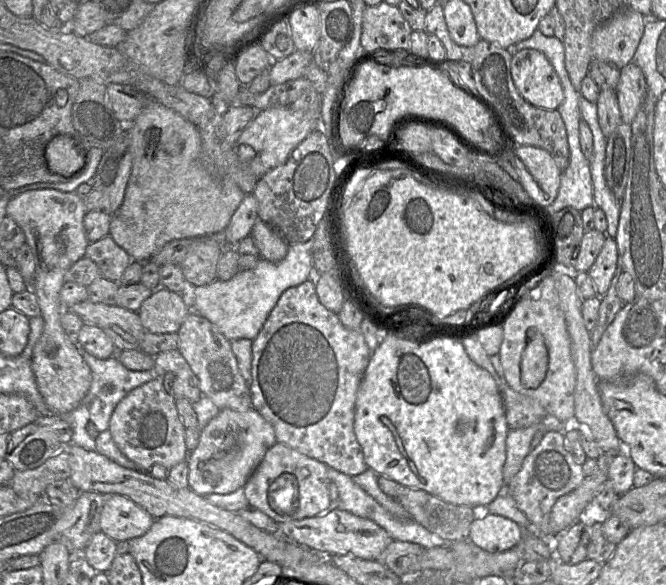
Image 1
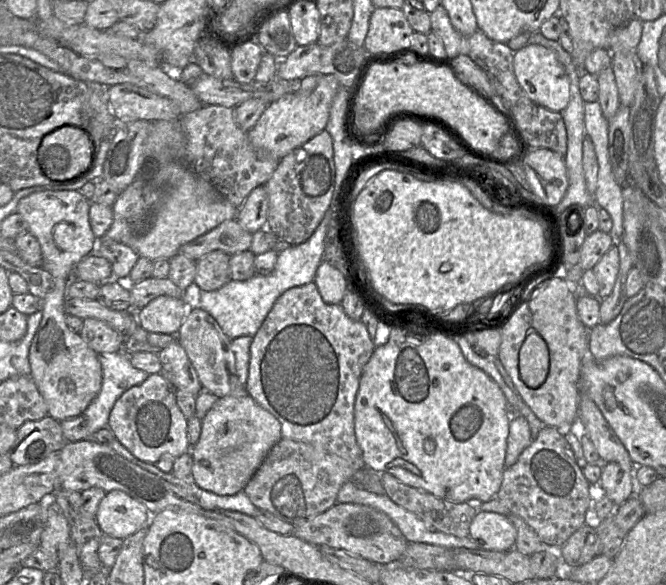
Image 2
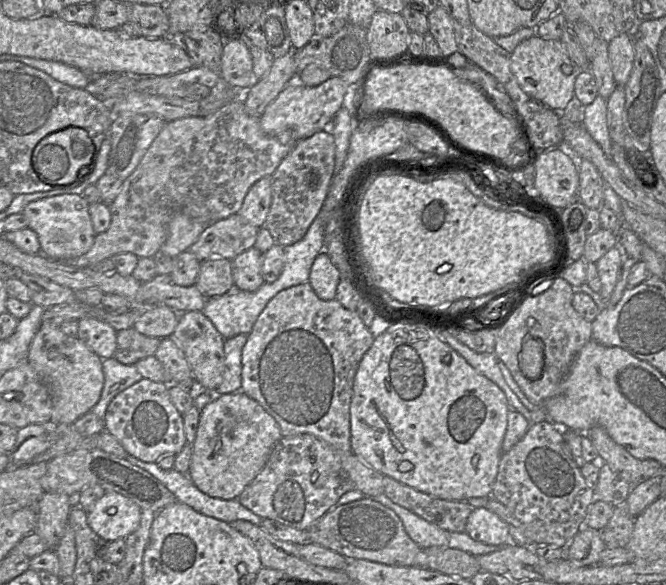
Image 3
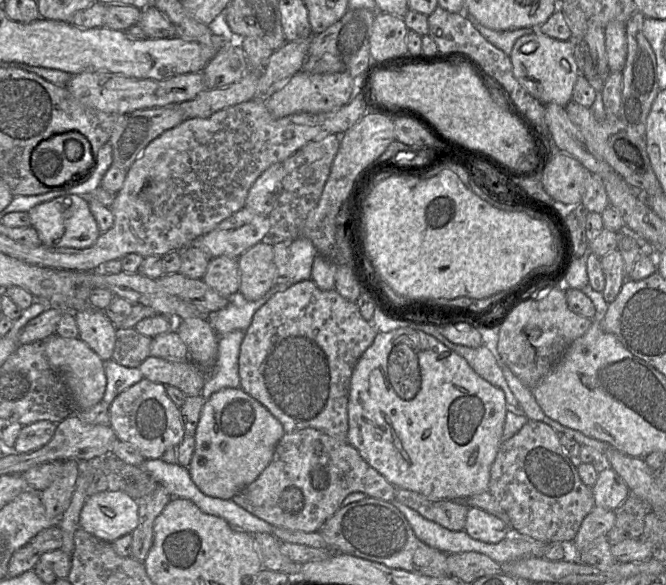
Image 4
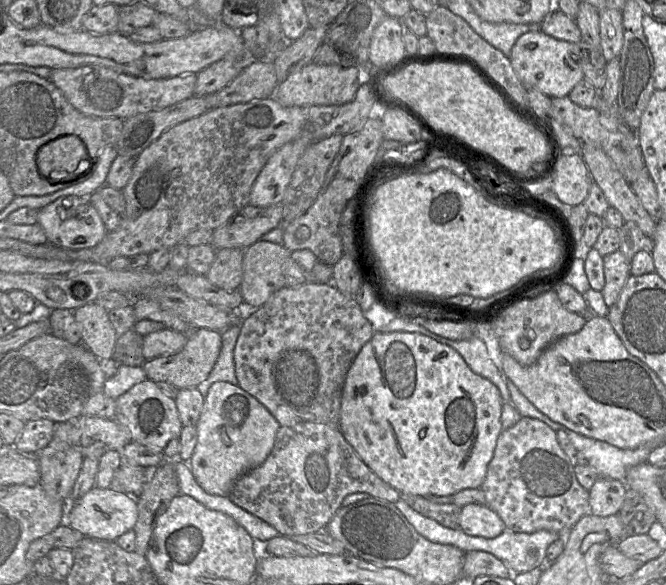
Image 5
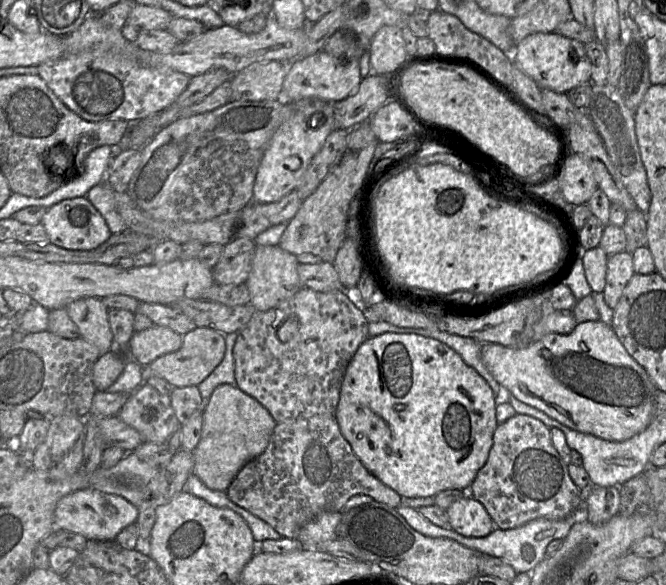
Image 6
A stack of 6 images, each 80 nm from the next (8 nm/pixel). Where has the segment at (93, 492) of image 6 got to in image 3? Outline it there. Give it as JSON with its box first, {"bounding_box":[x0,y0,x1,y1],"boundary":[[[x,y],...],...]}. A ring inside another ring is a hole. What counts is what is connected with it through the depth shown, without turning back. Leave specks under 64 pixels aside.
{"bounding_box":[87,492,142,541],"boundary":[[[106,492],[87,513],[91,529],[104,541],[126,539],[140,525],[142,509],[117,492]]]}

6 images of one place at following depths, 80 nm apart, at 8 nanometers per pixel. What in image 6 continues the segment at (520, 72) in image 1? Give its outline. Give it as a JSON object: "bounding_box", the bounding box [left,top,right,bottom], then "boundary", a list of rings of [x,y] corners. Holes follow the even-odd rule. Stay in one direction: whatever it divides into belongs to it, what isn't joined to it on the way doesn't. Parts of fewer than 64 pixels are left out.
{"bounding_box":[512,32,591,93],"boundary":[[[537,32],[525,37],[513,51],[512,60],[542,89],[567,93],[569,90],[591,82],[591,62],[586,55],[585,44],[556,32]]]}

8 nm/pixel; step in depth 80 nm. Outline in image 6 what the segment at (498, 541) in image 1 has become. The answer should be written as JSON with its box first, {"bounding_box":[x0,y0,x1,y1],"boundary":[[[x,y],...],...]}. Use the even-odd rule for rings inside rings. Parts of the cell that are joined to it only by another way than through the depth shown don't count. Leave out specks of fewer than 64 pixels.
{"bounding_box":[446,493,495,537],"boundary":[[[469,493],[453,502],[446,513],[450,529],[465,537],[485,537],[495,528],[485,507]]]}

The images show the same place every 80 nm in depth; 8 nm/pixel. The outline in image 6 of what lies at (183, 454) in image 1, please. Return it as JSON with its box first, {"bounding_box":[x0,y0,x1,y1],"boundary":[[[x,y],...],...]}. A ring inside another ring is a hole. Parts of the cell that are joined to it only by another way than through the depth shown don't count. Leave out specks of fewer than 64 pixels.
{"bounding_box":[118,383,181,443],"boundary":[[[142,383],[121,407],[118,415],[123,422],[137,430],[143,442],[164,443],[181,424],[171,405],[169,395],[161,394],[147,383]]]}

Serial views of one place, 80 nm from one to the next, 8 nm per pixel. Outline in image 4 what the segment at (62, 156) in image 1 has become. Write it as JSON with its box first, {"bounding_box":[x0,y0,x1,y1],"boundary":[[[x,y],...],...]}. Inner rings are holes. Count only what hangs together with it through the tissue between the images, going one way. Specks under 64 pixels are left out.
{"bounding_box":[30,131,93,186],"boundary":[[[77,131],[55,133],[41,140],[34,148],[30,165],[36,178],[47,186],[70,183],[72,179],[85,171],[93,158],[92,149],[87,138]]]}

